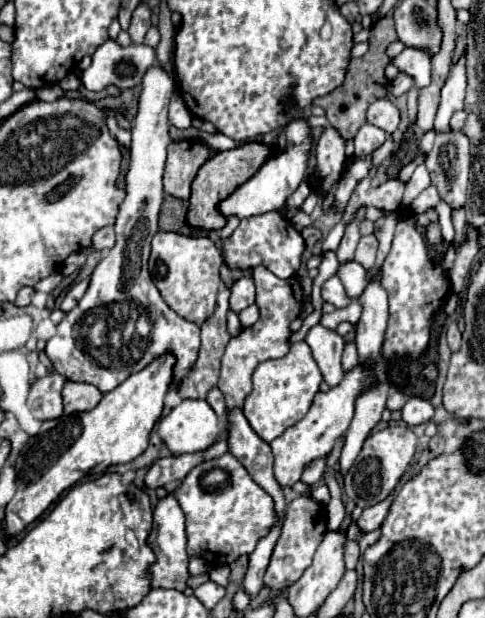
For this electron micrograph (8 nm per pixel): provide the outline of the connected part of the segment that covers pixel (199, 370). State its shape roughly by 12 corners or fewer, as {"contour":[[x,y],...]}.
{"contour":[[219,286],[217,308],[201,326],[201,350],[179,392],[164,399],[205,400],[217,386],[227,332],[229,290]]}

